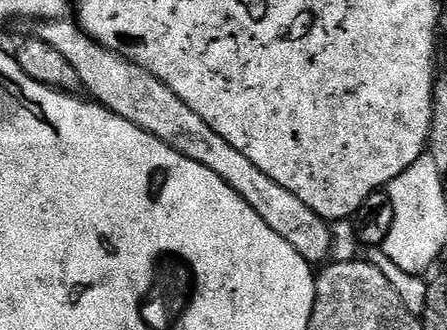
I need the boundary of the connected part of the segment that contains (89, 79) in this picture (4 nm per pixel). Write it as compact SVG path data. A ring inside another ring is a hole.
M66 17L61 19L43 19L32 24L32 34L43 40L51 49L56 49L65 60L75 68L78 84L85 87L84 94L92 102L100 103L111 113L123 117L123 121L131 121L139 129L158 137L164 144L170 145L177 153L198 161L213 173L218 174L295 249L311 265L321 265L330 258L332 233L330 224L319 217L295 193L287 193L283 185L275 185L267 173L259 173L259 169L243 156L243 153L232 148L219 133L210 129L201 117L194 112L175 93L159 81L147 69L124 59L119 53L107 49L82 29L80 22ZM325 259L325 260L324 260Z

